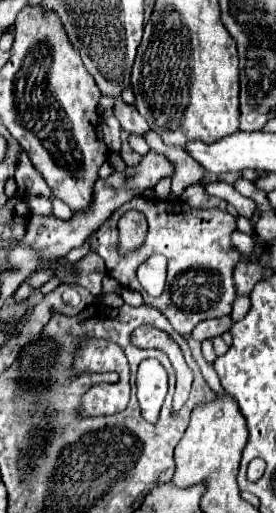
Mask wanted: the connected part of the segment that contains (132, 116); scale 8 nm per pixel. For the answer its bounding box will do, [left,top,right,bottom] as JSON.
[114,100,148,134]

